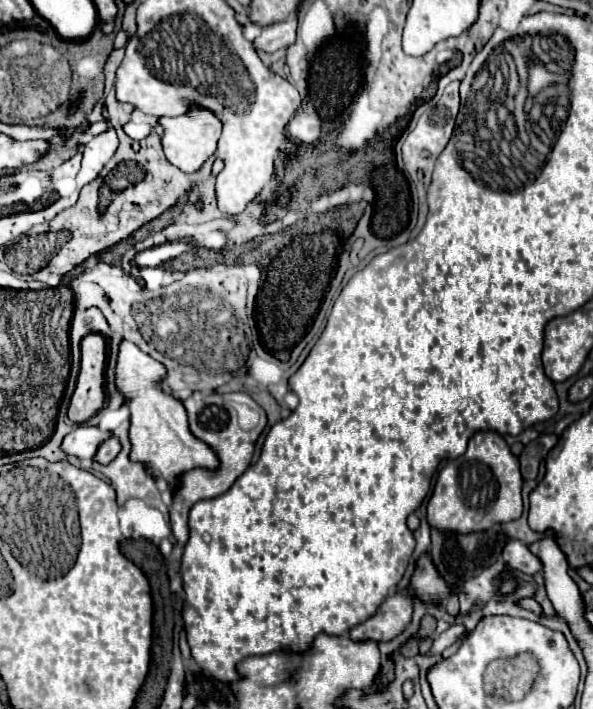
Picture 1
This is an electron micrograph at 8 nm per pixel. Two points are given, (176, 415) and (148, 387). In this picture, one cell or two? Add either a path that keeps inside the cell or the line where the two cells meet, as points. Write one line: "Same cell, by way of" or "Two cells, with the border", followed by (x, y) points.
Same cell, by way of (163, 403)

